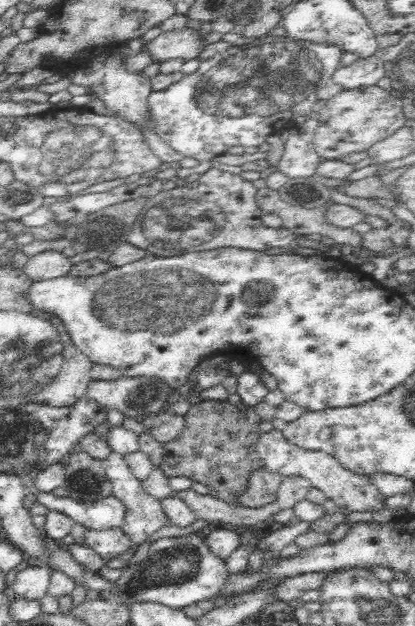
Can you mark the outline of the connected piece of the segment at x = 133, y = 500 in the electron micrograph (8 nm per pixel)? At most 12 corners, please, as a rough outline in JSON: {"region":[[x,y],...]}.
{"region":[[123,455],[101,461],[112,495],[126,505],[124,534],[144,549],[170,524]]}

